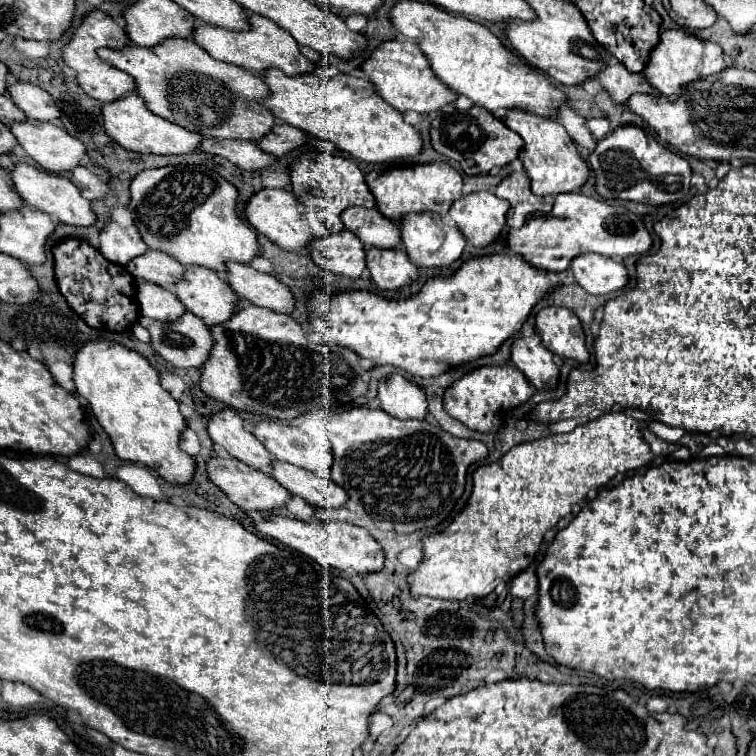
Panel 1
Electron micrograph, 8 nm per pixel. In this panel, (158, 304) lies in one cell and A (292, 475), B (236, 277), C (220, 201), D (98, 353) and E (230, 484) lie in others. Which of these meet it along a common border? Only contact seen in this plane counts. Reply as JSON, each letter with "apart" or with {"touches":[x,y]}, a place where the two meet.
{"A":"apart","B":"apart","C":"apart","D":"apart","E":"apart"}

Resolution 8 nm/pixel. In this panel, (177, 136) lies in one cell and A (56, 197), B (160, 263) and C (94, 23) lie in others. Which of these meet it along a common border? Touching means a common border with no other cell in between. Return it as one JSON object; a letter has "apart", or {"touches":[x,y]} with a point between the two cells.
{"A":"apart","B":"apart","C":{"touches":[118,98]}}

